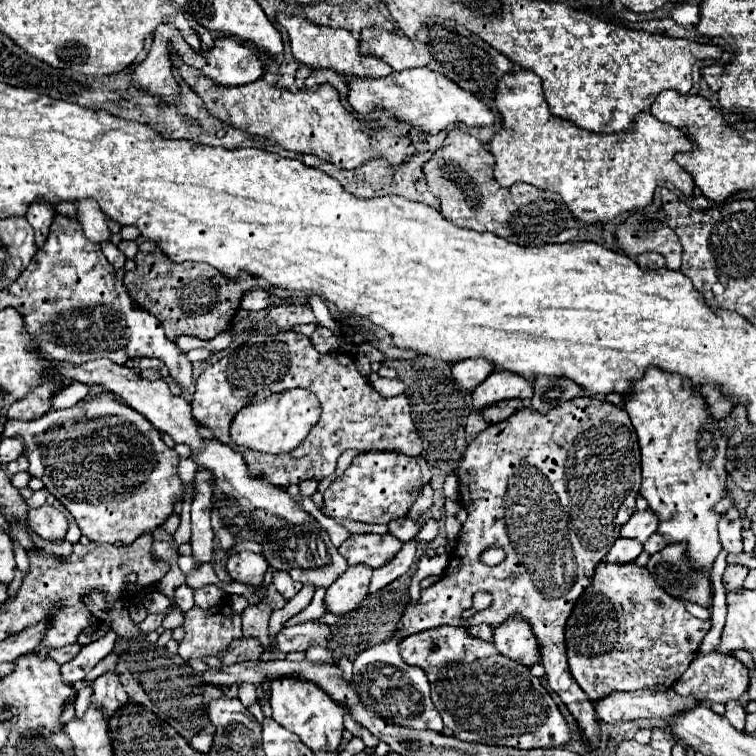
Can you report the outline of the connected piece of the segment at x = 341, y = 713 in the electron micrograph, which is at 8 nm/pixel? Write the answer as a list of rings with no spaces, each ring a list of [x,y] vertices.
[[[273,680],[271,682],[271,708],[273,718],[283,728],[297,734],[303,744],[315,746],[313,750],[337,750],[341,734],[345,730],[345,710],[339,708],[329,696],[323,696],[315,684],[303,684],[303,680]]]

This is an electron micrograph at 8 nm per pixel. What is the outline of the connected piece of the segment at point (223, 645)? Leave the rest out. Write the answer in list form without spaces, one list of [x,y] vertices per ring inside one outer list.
[[[229,602],[219,604],[219,610],[203,610],[193,606],[191,610],[183,612],[183,630],[185,631],[184,639],[179,643],[178,654],[183,660],[191,658],[203,658],[203,656],[215,656],[221,658],[225,650],[229,648],[231,640],[243,638],[241,632],[241,614],[235,614],[231,610]]]

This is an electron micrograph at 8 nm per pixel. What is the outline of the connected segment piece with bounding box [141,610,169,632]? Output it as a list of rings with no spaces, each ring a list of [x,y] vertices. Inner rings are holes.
[[[169,610],[167,612],[163,612],[163,614],[149,614],[143,622],[141,622],[141,630],[143,632],[155,632],[161,624],[163,624],[163,618],[169,614]]]

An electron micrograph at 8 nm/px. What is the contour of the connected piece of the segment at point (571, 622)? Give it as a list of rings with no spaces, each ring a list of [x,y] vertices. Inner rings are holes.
[[[599,562],[591,586],[577,600],[565,628],[569,668],[577,684],[587,692],[591,702],[599,702],[611,692],[629,692],[629,690],[667,690],[679,680],[679,676],[689,668],[693,658],[699,652],[699,644],[711,628],[711,622],[691,616],[685,606],[671,598],[655,580],[647,568],[637,566],[635,562],[613,564]]]

